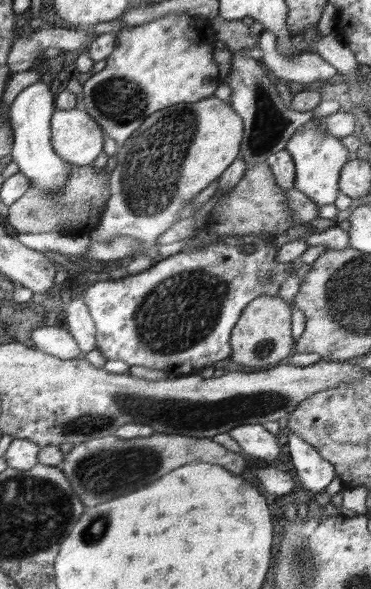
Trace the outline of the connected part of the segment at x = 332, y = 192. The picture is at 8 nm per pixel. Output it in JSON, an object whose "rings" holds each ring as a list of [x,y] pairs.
{"rings":[[[312,119],[291,136],[285,149],[291,153],[295,165],[295,190],[305,194],[317,206],[334,205],[340,194],[338,182],[341,170],[350,161],[349,151],[341,143],[341,139],[323,132],[319,120]]]}

